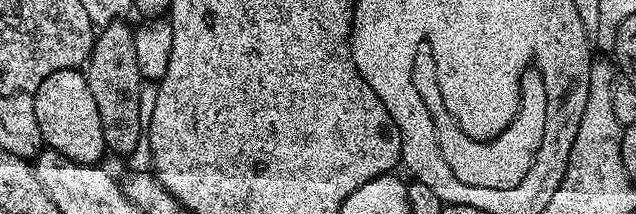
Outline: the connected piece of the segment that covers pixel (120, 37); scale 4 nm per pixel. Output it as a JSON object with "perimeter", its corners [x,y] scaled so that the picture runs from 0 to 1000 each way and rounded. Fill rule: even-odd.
{"perimeter":[[[178,103],[154,150],[134,322],[138,407],[156,514],[165,692],[192,734],[201,734],[220,692],[228,612],[228,570],[219,537],[225,364],[215,304],[211,140],[197,112]]]}

